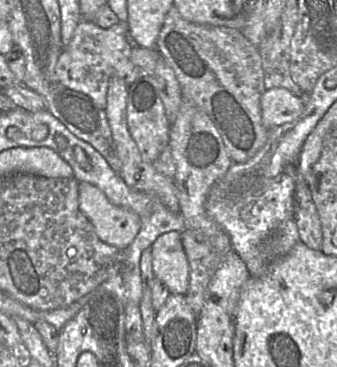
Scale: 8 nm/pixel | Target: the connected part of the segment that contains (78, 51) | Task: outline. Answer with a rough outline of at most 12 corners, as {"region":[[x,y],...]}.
{"region":[[125,22],[78,23],[58,82],[105,109],[112,77],[139,72]]}

